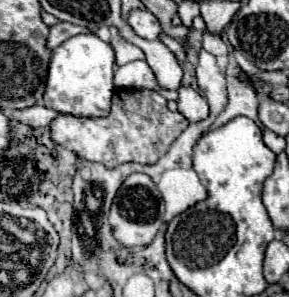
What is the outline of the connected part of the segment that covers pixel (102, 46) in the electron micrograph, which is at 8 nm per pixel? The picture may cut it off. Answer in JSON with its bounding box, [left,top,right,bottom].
[44,33,114,117]

